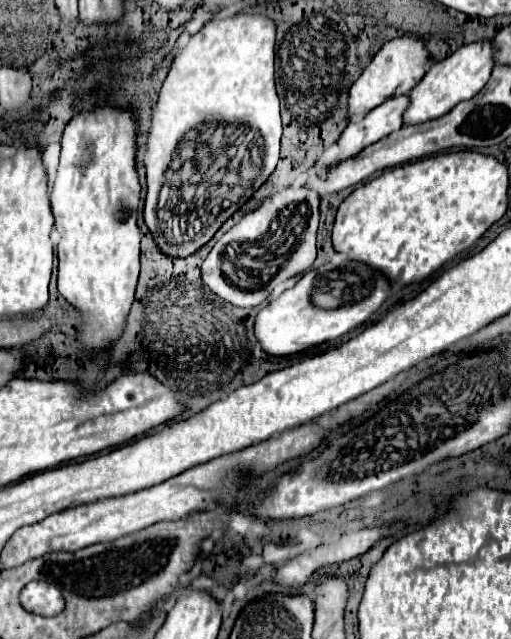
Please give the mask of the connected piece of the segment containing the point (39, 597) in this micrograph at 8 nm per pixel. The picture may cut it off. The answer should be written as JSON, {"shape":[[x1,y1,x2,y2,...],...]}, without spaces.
{"shape":[[29,582,21,590,19,600,27,611,39,616,55,616,65,607,62,592,49,582]]}

